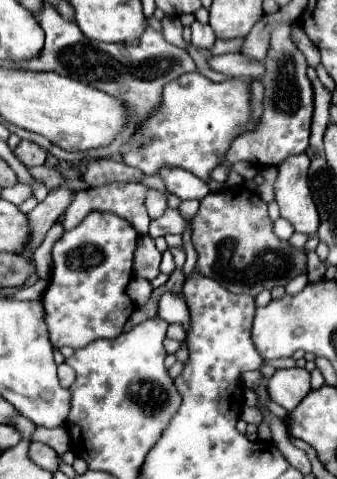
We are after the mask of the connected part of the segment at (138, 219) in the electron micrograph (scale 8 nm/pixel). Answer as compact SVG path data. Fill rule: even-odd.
M107 184L101 188L89 188L77 192L75 200L69 206L69 212L65 214L65 230L75 228L89 212L113 212L125 220L131 222L131 226L139 234L147 234L147 208L145 208L145 196L147 196L145 184Z

